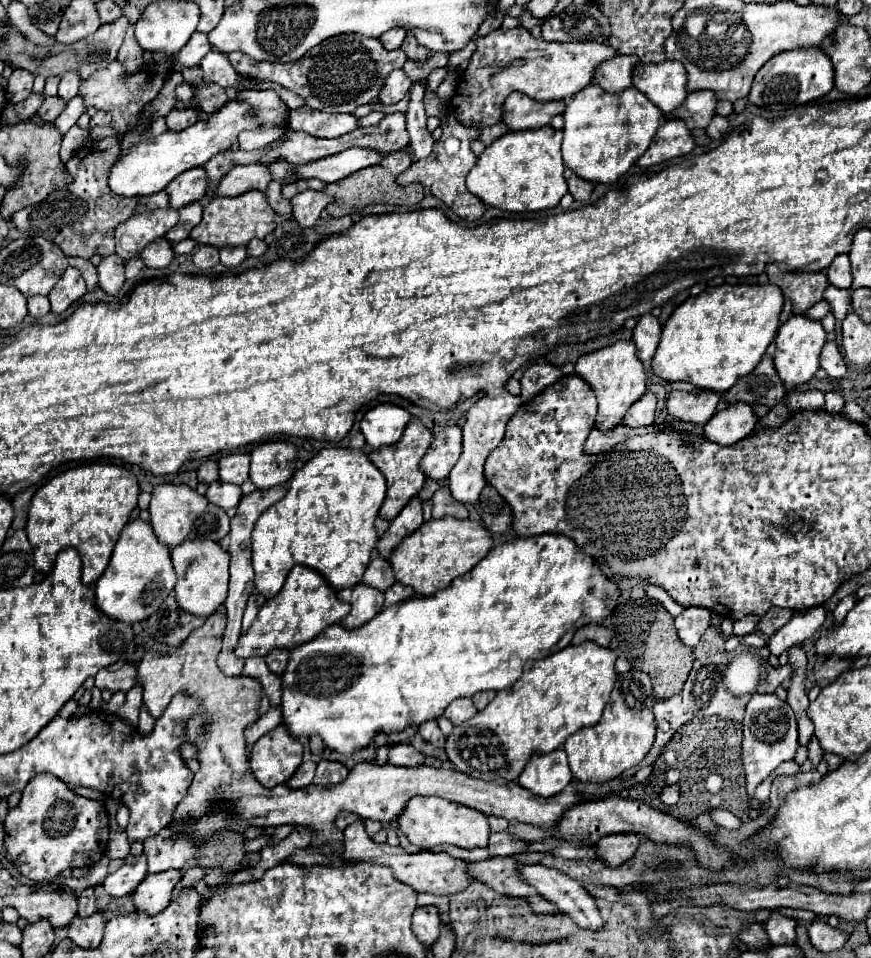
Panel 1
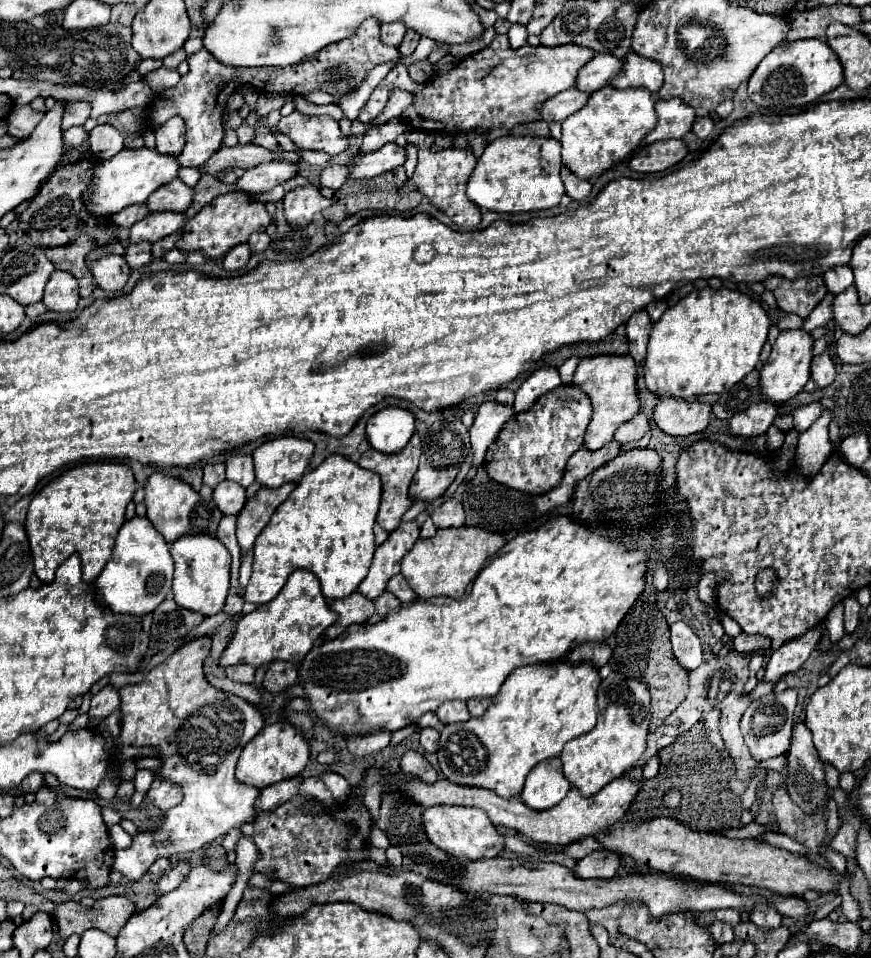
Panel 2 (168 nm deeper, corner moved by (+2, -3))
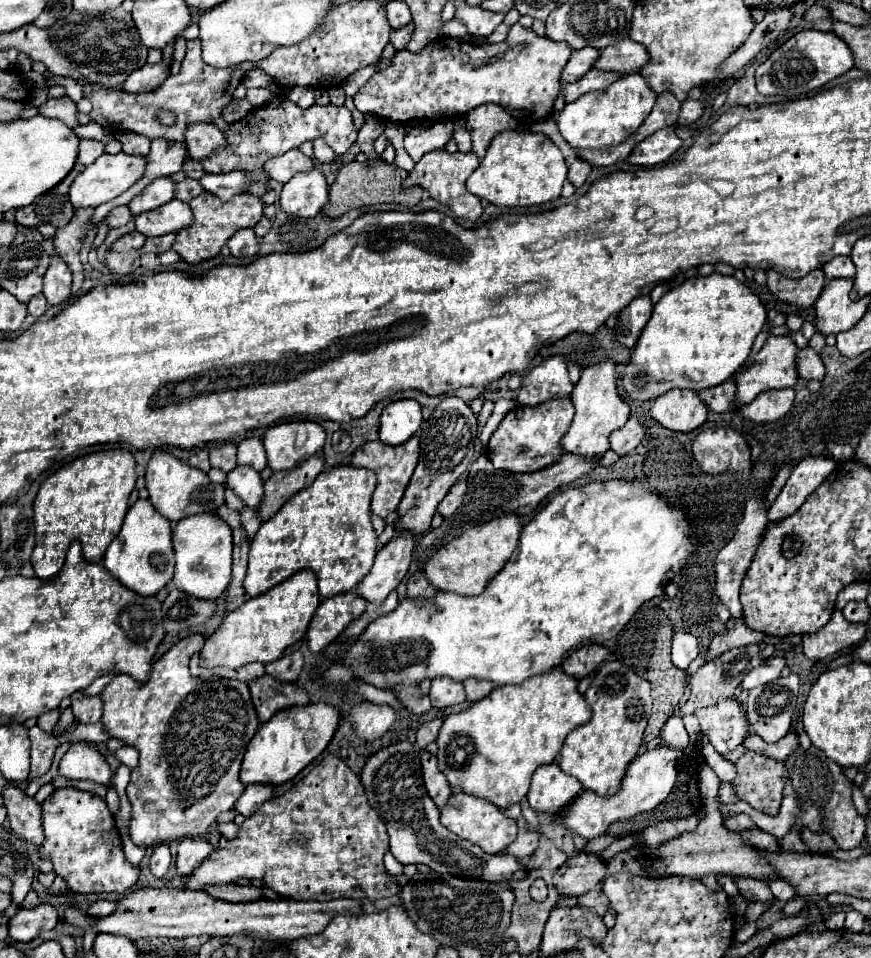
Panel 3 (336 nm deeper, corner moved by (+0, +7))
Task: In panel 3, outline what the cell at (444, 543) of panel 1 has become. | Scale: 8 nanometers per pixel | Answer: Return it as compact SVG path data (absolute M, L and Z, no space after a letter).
M500 516L492 522L474 526L466 530L462 536L454 538L448 546L440 548L426 564L424 574L438 590L454 592L462 596L476 596L480 594L492 576L500 572L500 566L508 562L514 548L518 546L518 536L522 530L522 522L518 516Z

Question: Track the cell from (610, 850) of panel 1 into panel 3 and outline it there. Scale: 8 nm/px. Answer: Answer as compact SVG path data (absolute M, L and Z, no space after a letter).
M576 854L554 874L554 888L564 898L578 898L592 890L606 876L606 862L596 854Z

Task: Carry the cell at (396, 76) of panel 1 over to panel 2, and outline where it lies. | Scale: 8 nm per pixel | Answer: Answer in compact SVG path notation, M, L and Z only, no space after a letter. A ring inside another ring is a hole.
M496 34L490 46L464 58L448 74L432 78L426 84L414 82L408 76L406 64L400 62L376 86L368 104L362 108L358 120L364 124L372 122L384 110L392 90L408 90L408 92L418 94L416 102L402 112L404 120L412 128L440 130L448 134L466 134L474 130L492 132L500 128L510 130L512 126L520 122L538 120L538 108L542 102L556 96L558 92L574 88L580 68L592 56L594 56L594 50L586 50L582 46L544 48L544 46L526 44L518 50L512 50L508 46L508 36ZM416 116L434 120L436 124L420 124L416 122Z

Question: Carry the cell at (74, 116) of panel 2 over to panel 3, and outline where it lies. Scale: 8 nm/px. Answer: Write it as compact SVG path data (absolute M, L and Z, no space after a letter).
M64 96L64 98L50 98L48 102L44 102L38 112L42 116L48 116L48 118L58 118L62 120L64 124L68 124L70 128L74 128L74 124L78 124L78 118L76 118L76 104Z

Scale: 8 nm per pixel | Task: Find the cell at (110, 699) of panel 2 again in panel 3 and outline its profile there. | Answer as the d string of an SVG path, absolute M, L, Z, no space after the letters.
M92 696L92 698L80 698L80 700L72 700L72 714L80 724L94 724L100 720L102 716L102 704L100 704L100 696Z

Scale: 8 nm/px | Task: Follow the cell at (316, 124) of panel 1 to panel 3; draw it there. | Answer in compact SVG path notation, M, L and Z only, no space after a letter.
M286 96L276 98L276 102L272 100L260 108L252 108L252 112L248 116L230 124L222 132L226 136L228 146L212 152L206 160L202 160L204 172L226 174L232 170L246 170L248 182L250 182L248 194L258 196L258 198L270 190L270 186L268 186L270 178L264 174L264 164L268 160L272 160L274 156L280 156L292 148L298 148L302 142L316 140L316 138L324 138L326 144L334 150L334 154L342 156L356 142L356 136L358 136L358 130L354 128L352 116L346 106L338 108L334 104L328 104L328 106L314 104L306 110L302 110Z

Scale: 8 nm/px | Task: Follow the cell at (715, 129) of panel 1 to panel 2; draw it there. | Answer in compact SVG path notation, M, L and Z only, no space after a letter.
M696 118L694 128L692 128L692 132L702 140L708 138L713 133L713 130L714 120L712 118Z

